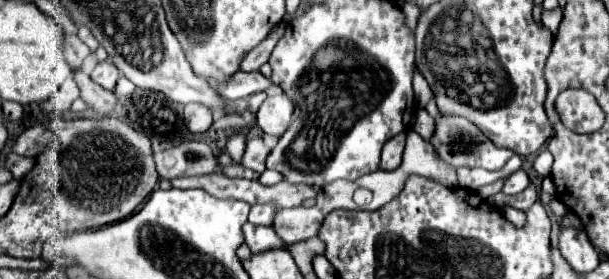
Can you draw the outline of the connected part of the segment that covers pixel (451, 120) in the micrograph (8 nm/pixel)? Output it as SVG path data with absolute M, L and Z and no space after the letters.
M439 114L435 118L435 134L429 138L429 144L437 150L439 158L445 160L449 166L455 170L461 166L479 166L485 170L501 170L507 160L515 154L513 150L503 150L497 148L473 122L469 122L463 116L453 116L453 114Z

